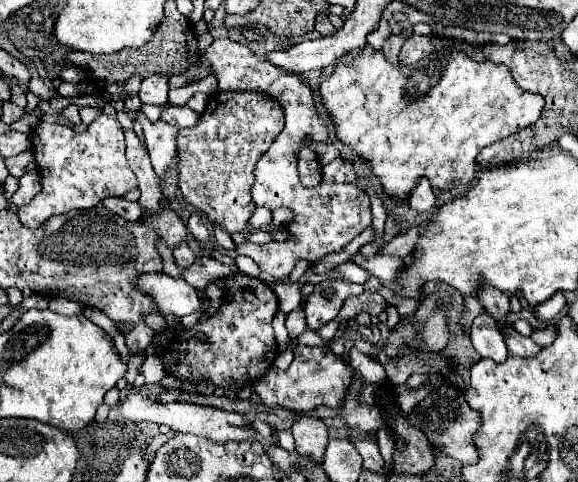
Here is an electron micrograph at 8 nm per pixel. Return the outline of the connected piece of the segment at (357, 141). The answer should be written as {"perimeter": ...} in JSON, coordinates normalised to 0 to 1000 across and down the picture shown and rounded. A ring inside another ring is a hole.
{"perimeter":[[[751,77],[751,106],[747,106],[737,122],[723,127],[720,139],[675,135],[675,131],[664,122],[664,114],[657,114],[657,106],[647,106],[640,93],[630,98],[630,102],[623,102],[623,106],[616,106],[616,110],[606,110],[606,127],[602,127],[599,135],[588,131],[588,135],[578,143],[578,151],[567,160],[567,168],[561,168],[561,172],[554,176],[554,201],[557,201],[557,214],[561,214],[564,230],[567,230],[567,239],[571,239],[571,251],[574,251],[574,259],[578,259],[581,288],[585,288],[588,297],[609,305],[609,313],[619,322],[619,330],[630,330],[633,338],[640,338],[644,359],[654,367],[654,376],[657,376],[657,384],[661,384],[661,400],[671,405],[671,409],[678,409],[682,417],[699,417],[699,413],[706,413],[706,409],[713,405],[713,392],[727,380],[730,367],[737,367],[737,371],[744,376],[744,388],[747,388],[747,392],[785,392],[785,388],[806,388],[806,384],[813,384],[813,380],[824,371],[824,355],[827,355],[827,346],[824,346],[824,338],[820,338],[824,322],[827,322],[837,305],[844,305],[844,301],[851,301],[851,297],[858,297],[858,293],[869,293],[869,288],[889,280],[893,272],[900,272],[900,268],[917,263],[920,255],[927,255],[931,243],[934,243],[934,230],[938,230],[938,222],[941,222],[941,205],[938,205],[934,197],[903,189],[903,185],[889,172],[889,164],[886,164],[879,139],[855,135],[855,131],[848,131],[848,127],[820,131],[820,127],[817,127],[810,114],[803,114],[799,106],[772,98],[768,81],[758,81],[758,77]]]}

